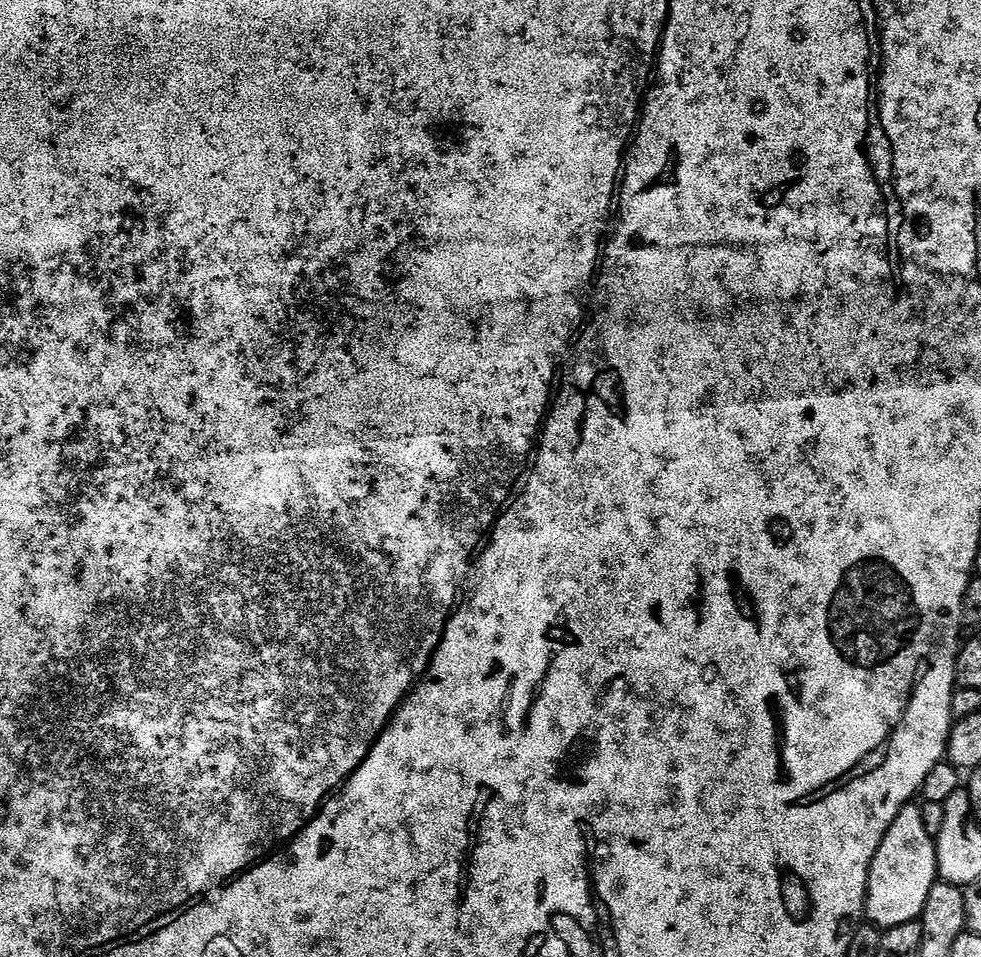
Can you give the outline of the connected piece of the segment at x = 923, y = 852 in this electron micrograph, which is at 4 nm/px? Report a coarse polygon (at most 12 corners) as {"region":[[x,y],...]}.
{"region":[[921,805],[894,818],[868,875],[867,919],[920,920],[937,879]]}

